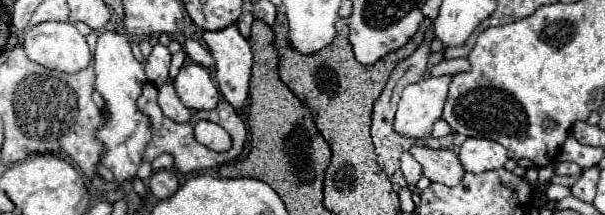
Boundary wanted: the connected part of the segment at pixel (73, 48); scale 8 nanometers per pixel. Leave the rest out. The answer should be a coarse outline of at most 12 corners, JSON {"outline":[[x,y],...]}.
{"outline":[[72,23],[24,31],[30,61],[64,73],[90,63],[88,43]]}

